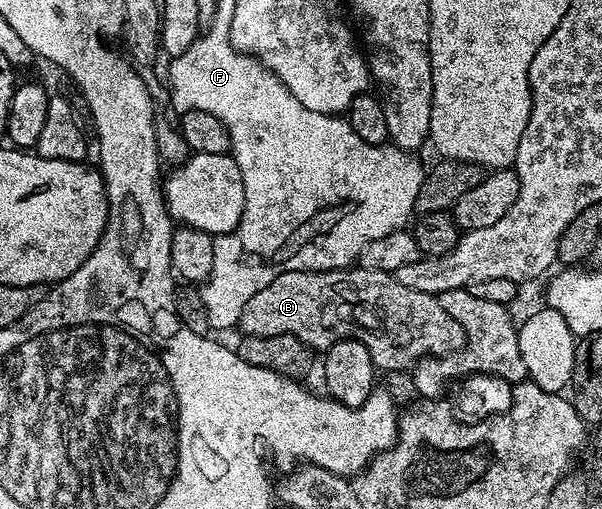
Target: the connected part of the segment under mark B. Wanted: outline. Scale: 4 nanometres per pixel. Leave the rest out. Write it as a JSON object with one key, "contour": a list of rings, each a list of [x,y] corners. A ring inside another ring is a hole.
{"contour":[[[347,267],[344,269],[329,269],[328,271],[284,271],[284,275],[276,275],[272,279],[272,283],[268,283],[268,287],[260,287],[260,291],[256,291],[256,295],[252,295],[252,299],[248,299],[248,303],[244,303],[244,311],[238,319],[237,328],[241,330],[247,337],[267,337],[268,335],[296,335],[296,339],[300,339],[300,343],[304,343],[311,351],[325,351],[337,343],[337,341],[359,341],[364,343],[364,347],[368,347],[368,355],[372,355],[372,363],[375,370],[382,369],[406,369],[413,370],[414,366],[422,360],[423,357],[444,357],[453,355],[463,348],[466,344],[466,332],[460,323],[456,323],[456,319],[452,319],[452,315],[448,315],[445,304],[435,294],[425,293],[424,291],[416,291],[412,287],[403,287],[393,273],[385,273],[384,271],[372,271],[371,269],[363,269],[361,267]]]}

